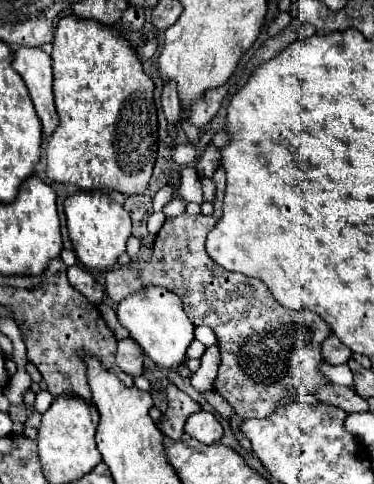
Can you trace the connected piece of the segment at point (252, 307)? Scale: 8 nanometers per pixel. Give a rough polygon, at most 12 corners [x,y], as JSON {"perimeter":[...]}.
{"perimeter":[[223,214],[167,218],[151,260],[109,270],[115,302],[151,284],[217,334],[215,390],[243,420],[329,382],[331,330],[209,260]]}

